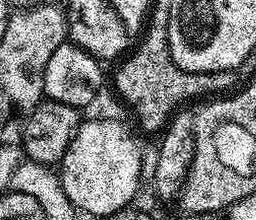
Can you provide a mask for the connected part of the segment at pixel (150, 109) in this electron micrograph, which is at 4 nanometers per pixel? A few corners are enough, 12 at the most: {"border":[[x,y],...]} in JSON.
{"border":[[150,22],[113,79],[145,131],[188,99],[229,93],[233,71],[179,69]]}

